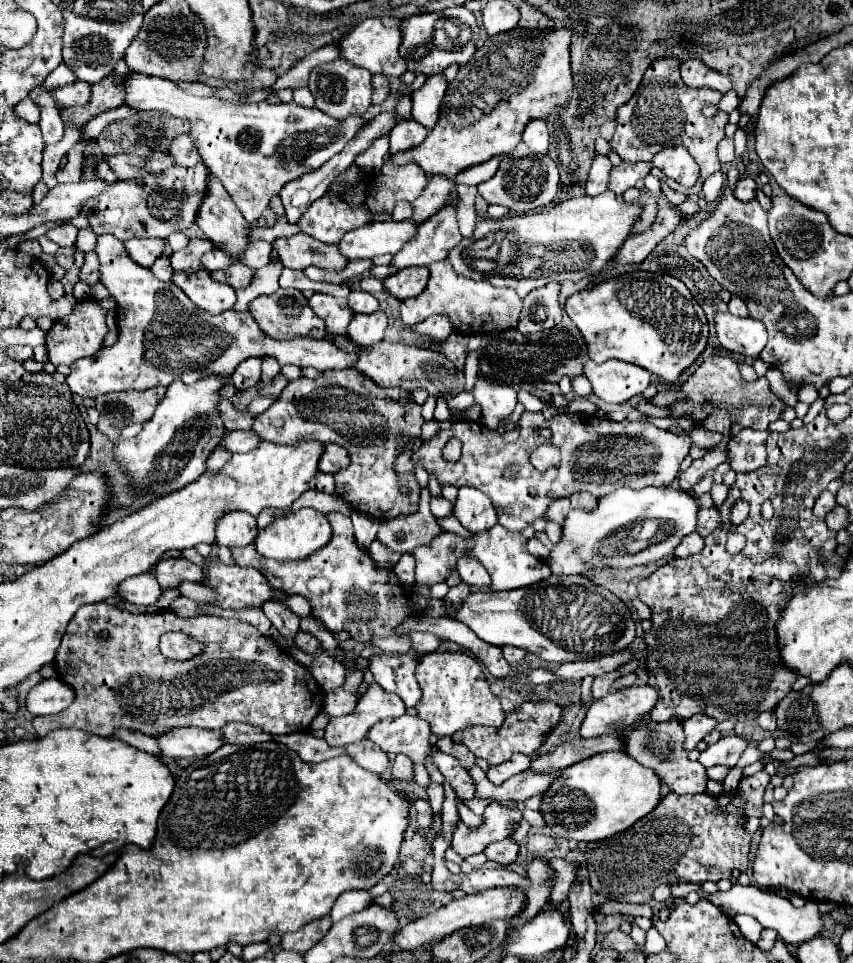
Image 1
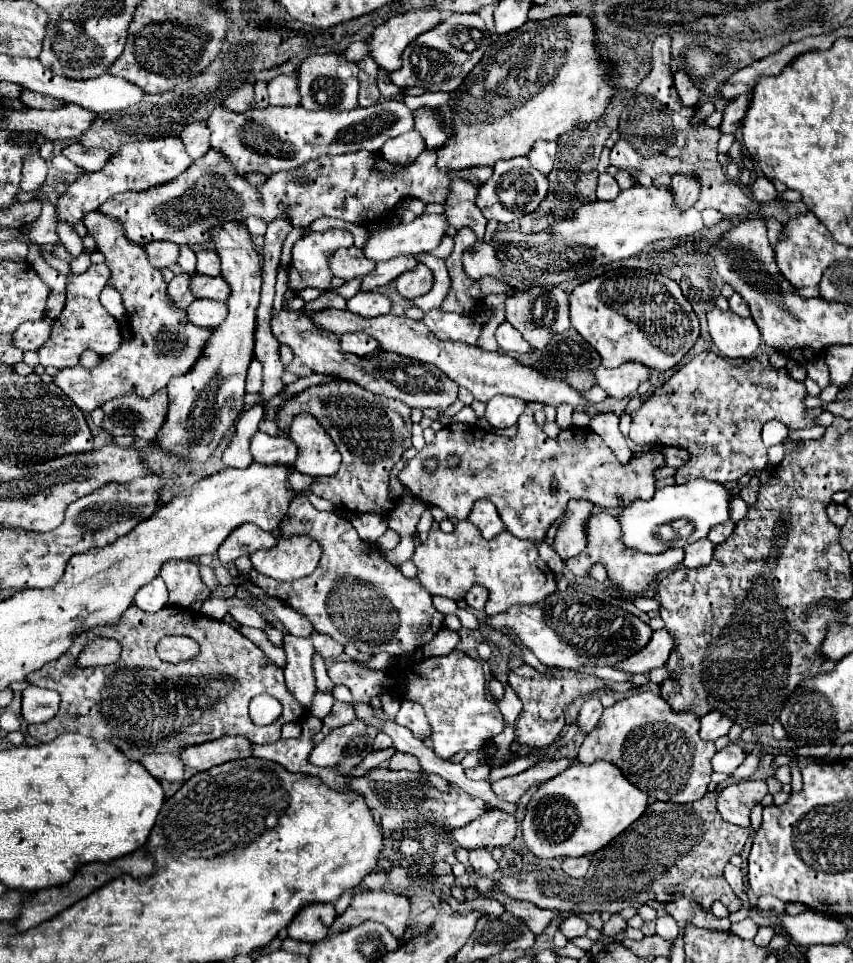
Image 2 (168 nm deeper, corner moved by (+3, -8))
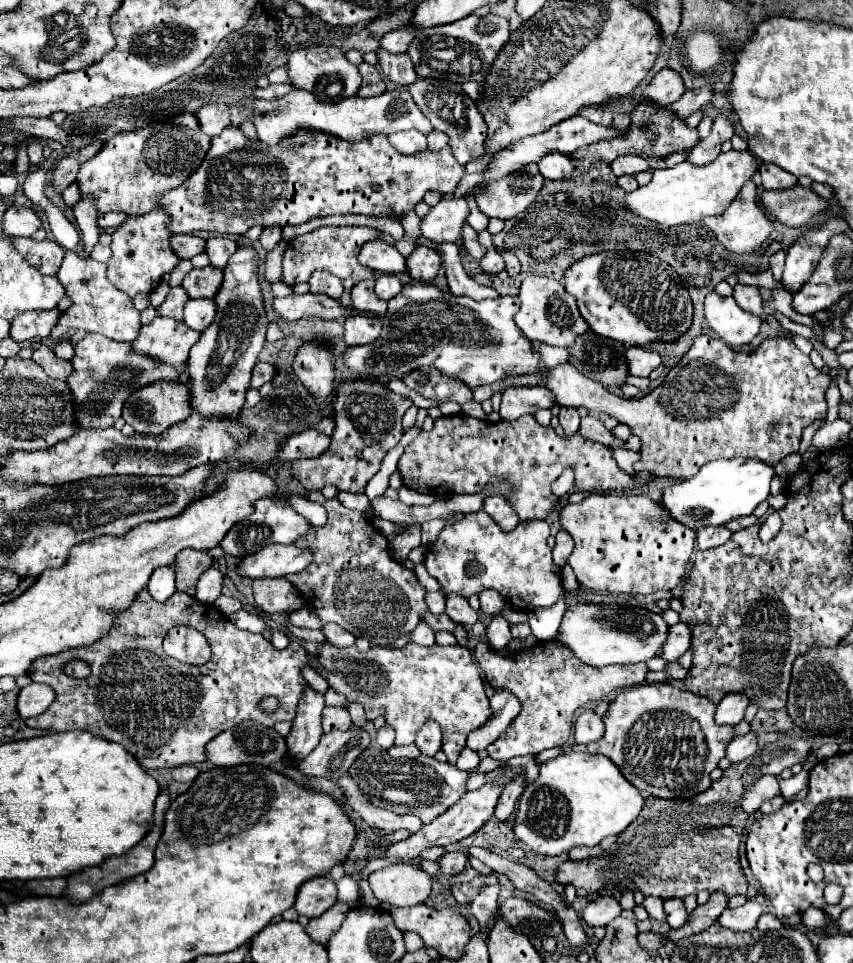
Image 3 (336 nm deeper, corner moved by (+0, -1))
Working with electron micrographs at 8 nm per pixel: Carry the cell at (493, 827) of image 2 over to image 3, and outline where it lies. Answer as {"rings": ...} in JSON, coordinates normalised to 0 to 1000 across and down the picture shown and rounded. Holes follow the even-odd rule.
{"rings":[[[605,804],[605,806],[591,816],[589,827],[586,827],[586,831],[584,831],[584,837],[581,837],[581,843],[579,843],[581,849],[593,852],[593,849],[600,845],[607,829],[610,829],[610,825],[612,825],[612,820],[614,820],[614,816],[617,816],[617,806],[614,806],[614,804]]]}

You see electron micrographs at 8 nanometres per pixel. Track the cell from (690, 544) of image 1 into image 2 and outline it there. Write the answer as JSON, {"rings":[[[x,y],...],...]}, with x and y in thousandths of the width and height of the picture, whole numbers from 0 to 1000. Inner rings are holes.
{"rings":[[[822,560],[822,562],[815,562],[810,566],[803,568],[803,580],[801,580],[801,587],[803,589],[824,589],[834,583],[836,578],[836,564],[831,560]]]}

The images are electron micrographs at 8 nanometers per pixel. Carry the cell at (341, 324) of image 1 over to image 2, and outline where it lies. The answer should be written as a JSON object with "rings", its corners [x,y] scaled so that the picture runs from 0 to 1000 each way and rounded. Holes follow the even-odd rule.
{"rings":[[[381,304],[369,313],[358,315],[360,323],[383,323],[383,321],[407,321],[407,313],[393,304]]]}

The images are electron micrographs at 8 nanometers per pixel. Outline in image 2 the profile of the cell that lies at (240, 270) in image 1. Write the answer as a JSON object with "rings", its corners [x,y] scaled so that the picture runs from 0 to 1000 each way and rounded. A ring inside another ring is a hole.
{"rings":[[[231,283],[226,288],[224,302],[229,304],[229,308],[245,308],[245,310],[257,310],[257,313],[268,310],[268,298],[264,290],[259,288],[240,288]]]}

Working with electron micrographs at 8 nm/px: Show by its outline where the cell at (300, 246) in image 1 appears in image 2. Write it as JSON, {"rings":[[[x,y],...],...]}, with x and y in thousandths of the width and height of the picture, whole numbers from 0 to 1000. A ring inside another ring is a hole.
{"rings":[[[409,256],[409,259],[395,259],[386,267],[386,279],[393,288],[409,292],[416,288],[428,288],[433,281],[440,279],[440,273],[428,269],[423,259]]]}

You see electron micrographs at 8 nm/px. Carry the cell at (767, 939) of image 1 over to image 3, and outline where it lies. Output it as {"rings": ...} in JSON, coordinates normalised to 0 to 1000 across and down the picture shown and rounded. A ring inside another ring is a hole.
{"rings":[[[893,949],[891,953],[889,953],[889,960],[886,960],[886,964],[889,966],[893,966],[893,968],[898,968],[898,966],[912,966],[912,964],[917,964],[917,957],[907,951],[907,949]]]}

